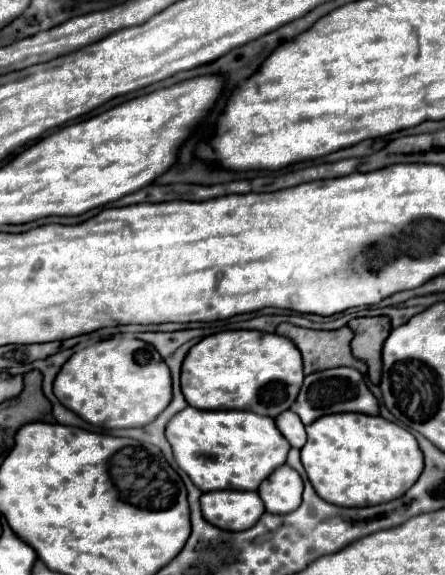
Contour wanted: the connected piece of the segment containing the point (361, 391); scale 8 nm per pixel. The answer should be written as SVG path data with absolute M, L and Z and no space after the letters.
M337 367L337 369L327 369L327 371L307 375L297 401L291 405L291 411L295 411L301 417L303 425L309 425L315 419L329 413L357 411L357 413L367 413L367 415L379 415L379 405L373 393L367 389L363 375L357 369Z

